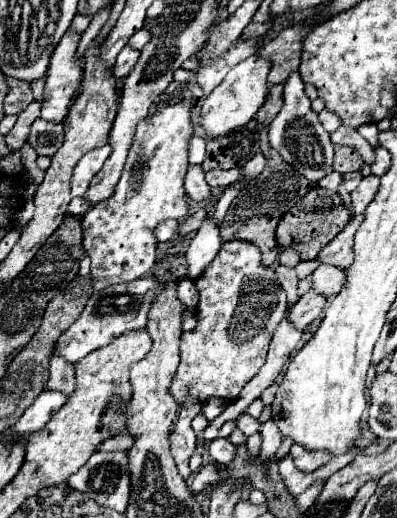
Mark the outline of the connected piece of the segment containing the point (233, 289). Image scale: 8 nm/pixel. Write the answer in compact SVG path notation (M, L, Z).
M245 240L223 242L217 258L207 266L207 270L195 280L199 290L197 304L197 326L191 332L181 334L181 362L171 382L171 396L183 404L185 400L205 402L209 398L235 400L243 386L259 372L265 364L269 340L273 338L273 328L281 322L287 312L287 298L279 286L271 266L261 264L259 248Z

